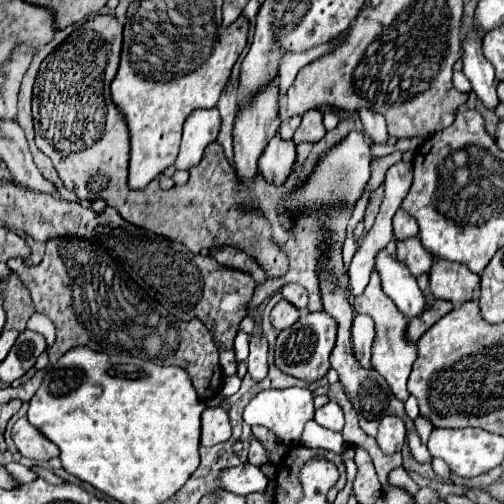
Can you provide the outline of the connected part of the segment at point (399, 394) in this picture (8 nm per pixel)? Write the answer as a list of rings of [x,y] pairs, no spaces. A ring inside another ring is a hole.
[[[373,273],[371,281],[367,285],[367,289],[353,299],[353,309],[357,313],[367,313],[373,317],[375,321],[375,343],[373,343],[373,353],[371,353],[371,367],[385,377],[385,381],[389,383],[393,395],[401,401],[405,401],[410,396],[407,391],[407,379],[411,373],[411,365],[417,359],[417,347],[413,343],[405,341],[405,327],[407,327],[407,319],[397,311],[397,307],[393,307],[393,301],[381,291],[381,283],[379,283],[379,275]]]

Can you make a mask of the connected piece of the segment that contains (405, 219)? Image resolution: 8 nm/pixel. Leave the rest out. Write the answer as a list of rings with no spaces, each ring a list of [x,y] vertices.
[[[399,209],[393,215],[393,233],[395,233],[395,239],[401,239],[401,241],[409,237],[417,237],[419,235],[417,221],[405,209]]]

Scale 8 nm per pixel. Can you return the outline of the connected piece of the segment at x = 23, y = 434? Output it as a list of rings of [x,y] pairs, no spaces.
[[[25,417],[13,425],[11,437],[23,457],[35,461],[49,461],[53,457],[59,457],[57,445],[53,445],[49,439],[43,439],[41,433],[37,433],[37,429],[33,429],[33,425]]]

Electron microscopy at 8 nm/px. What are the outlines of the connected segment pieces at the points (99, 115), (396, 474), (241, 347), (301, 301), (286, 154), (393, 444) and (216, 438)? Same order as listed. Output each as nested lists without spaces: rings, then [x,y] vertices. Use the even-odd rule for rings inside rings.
[[[95,15],[87,19],[79,29],[75,29],[53,53],[43,59],[43,69],[39,67],[35,85],[33,85],[33,121],[35,121],[35,143],[39,151],[43,151],[55,165],[63,185],[73,191],[79,199],[97,201],[103,199],[109,207],[117,209],[119,215],[147,231],[169,237],[173,241],[183,243],[191,253],[199,253],[203,247],[235,247],[253,257],[259,267],[269,277],[281,277],[289,269],[285,253],[273,243],[273,231],[269,229],[269,221],[265,219],[259,201],[249,189],[241,189],[235,169],[223,155],[223,147],[213,141],[205,149],[201,163],[191,171],[189,183],[181,185],[173,191],[163,191],[157,181],[153,181],[143,191],[131,191],[127,187],[127,167],[129,167],[129,129],[121,111],[113,103],[109,95],[109,83],[117,75],[121,41],[123,41],[123,25],[113,15]]]
[[[395,467],[395,469],[389,473],[387,483],[397,485],[397,487],[405,487],[407,491],[411,491],[411,495],[415,495],[415,493],[417,493],[417,489],[411,489],[411,487],[415,487],[415,483],[411,481],[411,477],[407,475],[407,471],[405,471],[403,467]],[[411,483],[413,483],[413,485],[411,485]]]
[[[239,331],[237,337],[235,337],[235,355],[237,355],[237,361],[247,361],[247,355],[249,355],[249,335]]]
[[[295,283],[285,285],[285,287],[281,289],[281,295],[283,295],[283,299],[287,299],[291,305],[295,305],[295,307],[299,307],[299,309],[307,309],[307,291],[305,291],[301,285],[295,285]]]
[[[275,135],[259,159],[259,171],[267,183],[283,185],[287,181],[287,175],[295,163],[295,143],[283,141],[279,135]]]
[[[385,417],[379,423],[379,433],[377,433],[377,445],[381,447],[383,453],[391,455],[401,451],[405,441],[405,423],[401,417]]]
[[[223,407],[205,409],[201,415],[201,445],[211,447],[217,443],[225,443],[231,437],[229,415]]]

